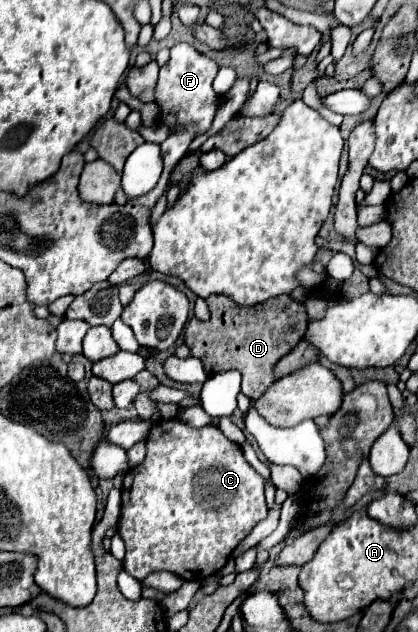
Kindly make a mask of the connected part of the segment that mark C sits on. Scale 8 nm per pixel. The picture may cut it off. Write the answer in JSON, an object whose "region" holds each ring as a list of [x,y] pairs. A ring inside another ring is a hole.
{"region":[[[158,420],[152,424],[148,438],[146,438],[146,458],[142,464],[138,464],[136,468],[130,468],[124,476],[124,484],[122,484],[122,514],[120,514],[120,524],[118,524],[118,534],[122,536],[124,544],[126,544],[126,558],[124,558],[124,570],[130,572],[134,578],[144,580],[150,572],[156,570],[168,570],[178,574],[182,580],[196,580],[202,582],[204,578],[220,572],[220,568],[226,564],[226,560],[230,558],[232,550],[250,534],[250,530],[262,522],[268,514],[266,508],[266,498],[264,498],[264,478],[246,462],[242,448],[238,444],[234,444],[232,440],[228,440],[218,426],[202,426],[202,428],[192,428],[190,424],[182,422],[182,420]]]}

